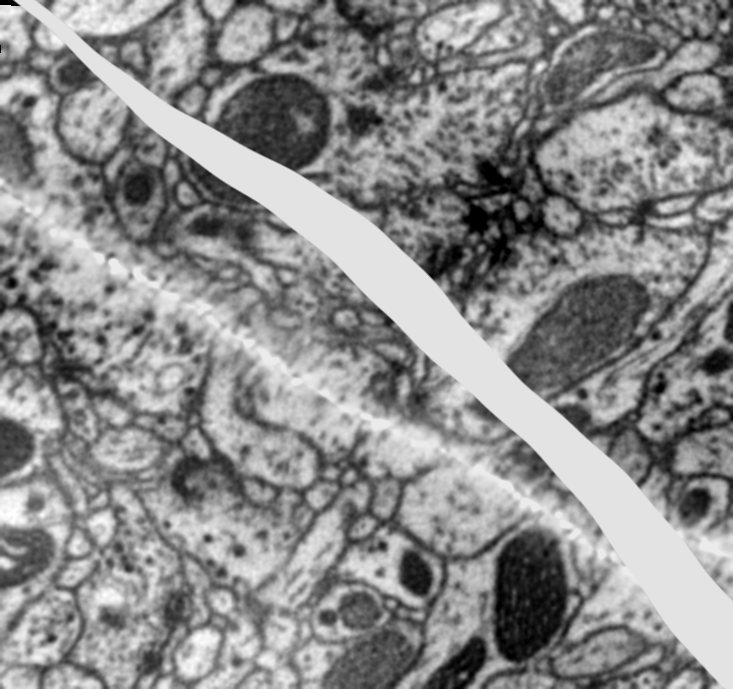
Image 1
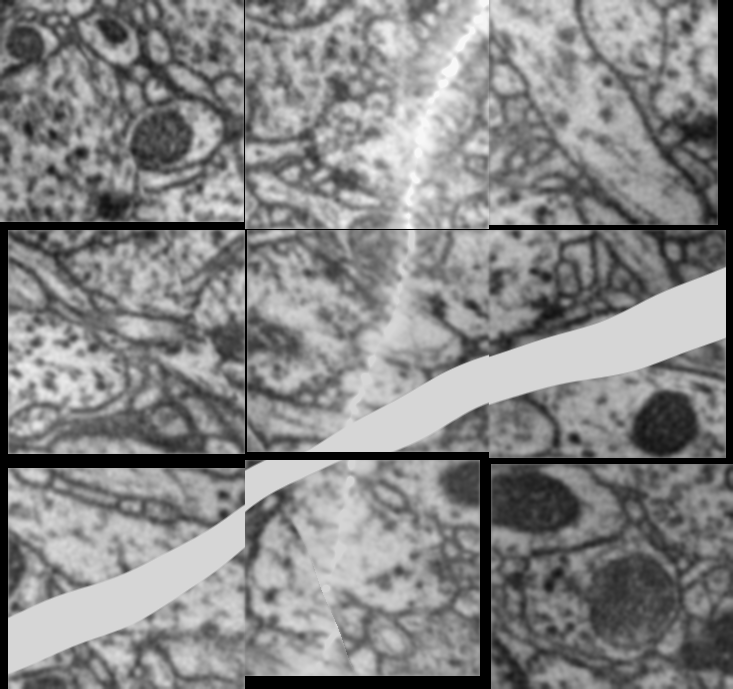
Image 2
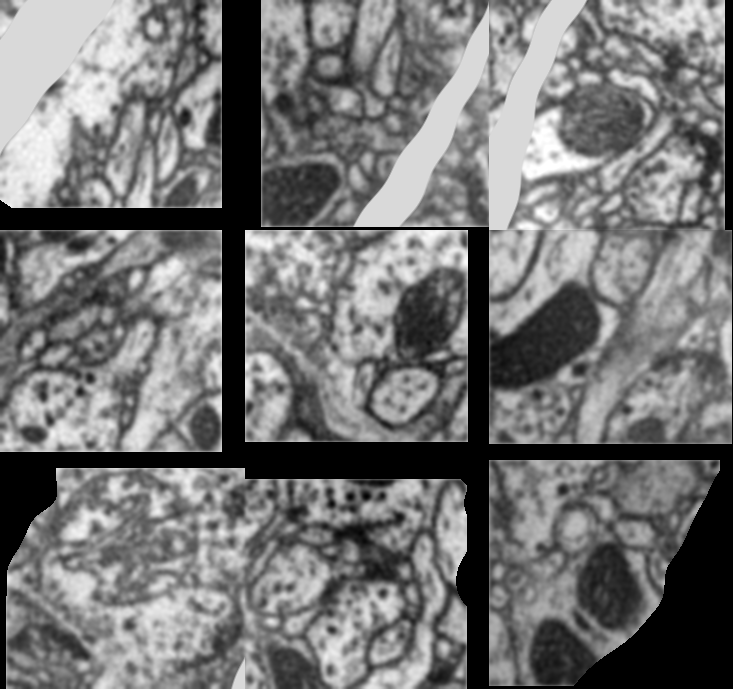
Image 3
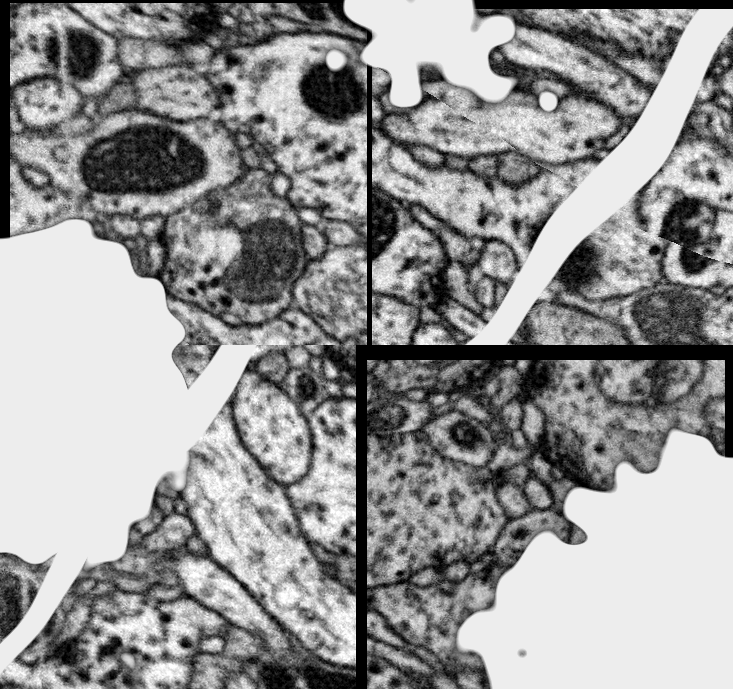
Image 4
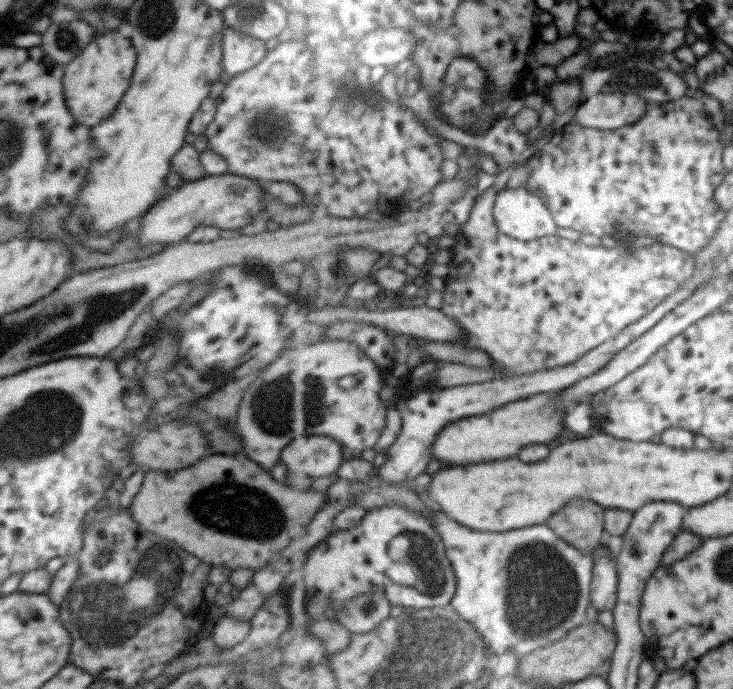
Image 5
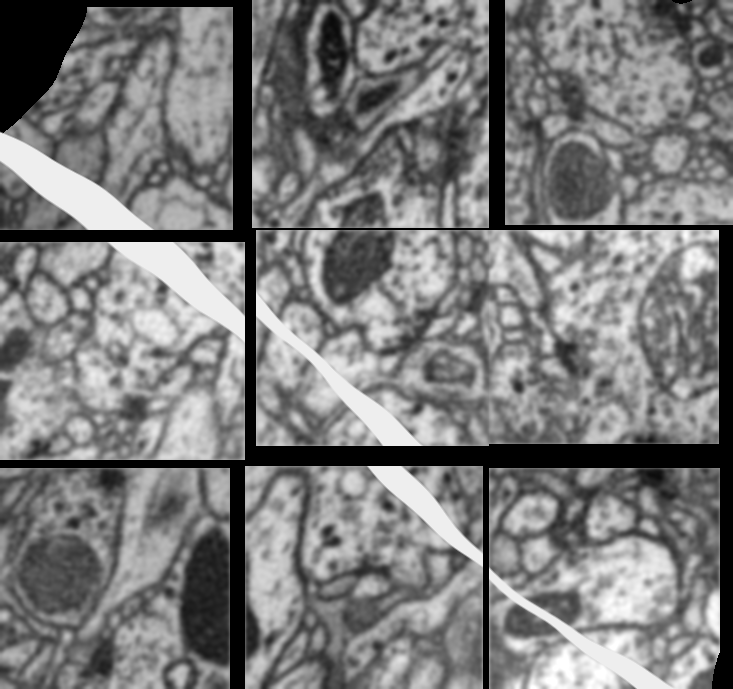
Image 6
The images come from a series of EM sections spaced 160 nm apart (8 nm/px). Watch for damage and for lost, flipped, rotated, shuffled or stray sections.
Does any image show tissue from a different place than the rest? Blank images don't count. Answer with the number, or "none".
none

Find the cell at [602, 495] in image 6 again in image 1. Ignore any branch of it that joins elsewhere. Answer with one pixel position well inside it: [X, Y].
[245, 35]

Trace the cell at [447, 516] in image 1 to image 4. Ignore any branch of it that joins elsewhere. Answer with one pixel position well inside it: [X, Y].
[469, 107]

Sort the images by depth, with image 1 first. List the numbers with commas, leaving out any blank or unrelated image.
1, 5, 4, 2, 6, 3

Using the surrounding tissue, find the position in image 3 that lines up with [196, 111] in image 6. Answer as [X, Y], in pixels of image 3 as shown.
[153, 321]

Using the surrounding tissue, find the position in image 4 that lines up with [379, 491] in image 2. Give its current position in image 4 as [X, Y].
[34, 176]

